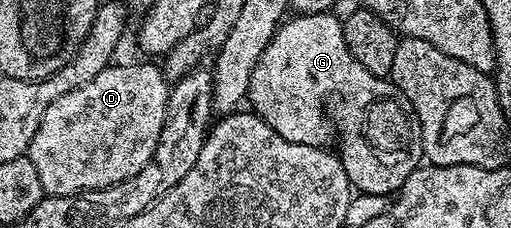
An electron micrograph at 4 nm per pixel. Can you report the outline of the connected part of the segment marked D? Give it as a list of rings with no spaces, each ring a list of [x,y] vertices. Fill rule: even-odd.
[[[113,63],[106,66],[102,71],[98,71],[98,75],[94,75],[94,79],[90,79],[90,83],[86,83],[74,91],[66,91],[66,95],[62,95],[62,99],[54,99],[54,103],[50,103],[50,107],[46,107],[46,115],[42,115],[42,123],[38,123],[38,131],[34,131],[34,139],[30,139],[30,147],[26,154],[30,163],[34,163],[34,167],[38,171],[38,179],[42,179],[45,194],[50,197],[84,195],[93,189],[105,189],[138,175],[138,171],[142,171],[142,167],[146,167],[146,163],[150,163],[150,159],[160,142],[162,127],[166,123],[169,88],[169,82],[166,80],[163,68],[159,64],[119,65],[119,63]]]

